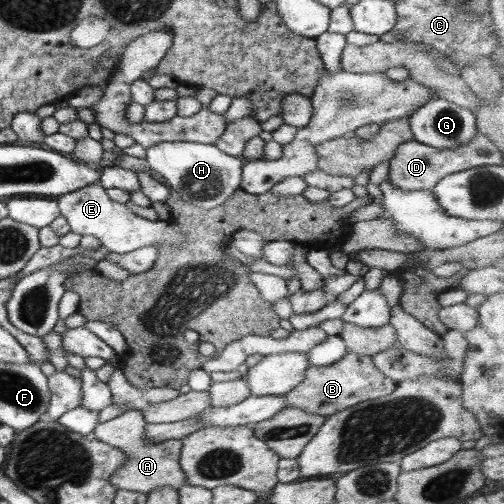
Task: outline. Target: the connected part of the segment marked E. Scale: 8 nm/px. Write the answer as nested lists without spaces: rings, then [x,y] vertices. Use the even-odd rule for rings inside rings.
[[[99,182],[88,184],[74,192],[67,192],[56,199],[59,213],[68,221],[70,230],[82,236],[99,238],[109,252],[126,254],[143,246],[179,246],[184,240],[181,230],[174,223],[160,219],[152,221],[136,215],[125,204],[113,201]]]

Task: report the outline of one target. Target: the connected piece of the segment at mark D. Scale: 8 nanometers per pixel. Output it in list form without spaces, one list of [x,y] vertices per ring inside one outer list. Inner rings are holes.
[[[414,140],[403,142],[396,147],[393,157],[389,160],[390,182],[402,190],[432,190],[436,183],[445,176],[468,170],[478,166],[498,165],[503,163],[499,148],[489,140],[474,140],[468,144],[461,144],[454,148],[434,148]]]

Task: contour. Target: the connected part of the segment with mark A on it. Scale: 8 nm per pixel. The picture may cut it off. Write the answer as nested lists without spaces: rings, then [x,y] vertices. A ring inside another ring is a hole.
[[[128,410],[115,416],[112,420],[100,422],[93,431],[94,438],[116,447],[127,454],[125,463],[113,472],[109,478],[110,484],[118,489],[143,492],[148,494],[155,488],[169,486],[180,488],[185,484],[185,472],[181,469],[179,458],[182,451],[181,440],[166,440],[160,444],[146,444],[144,430],[147,422],[141,411]]]

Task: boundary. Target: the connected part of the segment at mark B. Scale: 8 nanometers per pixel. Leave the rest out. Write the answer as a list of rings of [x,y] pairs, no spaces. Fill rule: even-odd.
[[[348,351],[336,364],[310,366],[302,378],[302,383],[285,395],[285,401],[288,407],[328,417],[361,402],[382,398],[394,392],[396,387],[394,380],[382,375],[374,366],[371,356]]]

